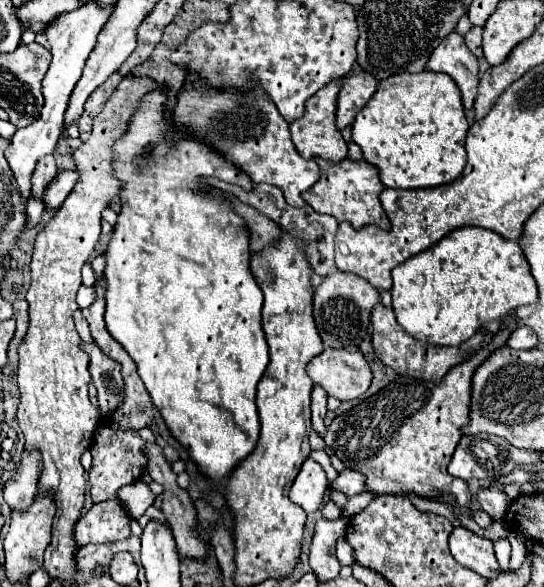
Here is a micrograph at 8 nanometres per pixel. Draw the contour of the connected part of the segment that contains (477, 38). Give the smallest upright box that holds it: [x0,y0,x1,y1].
[464,26,484,58]

